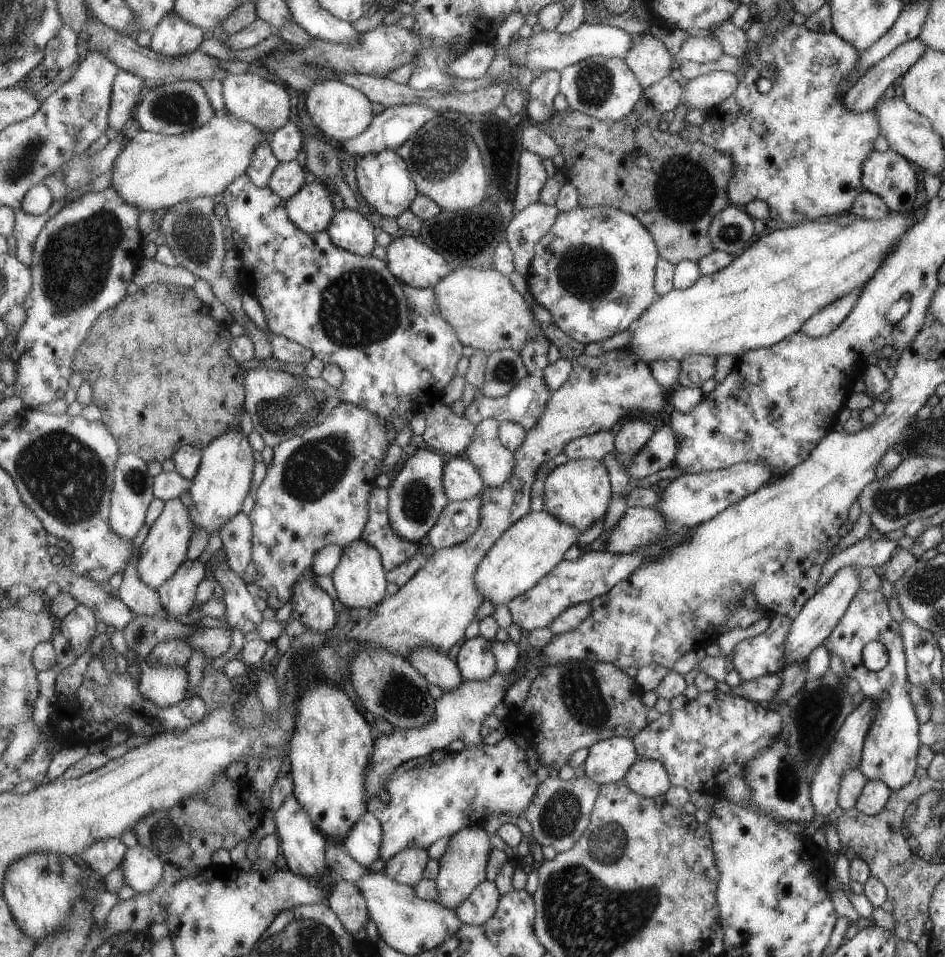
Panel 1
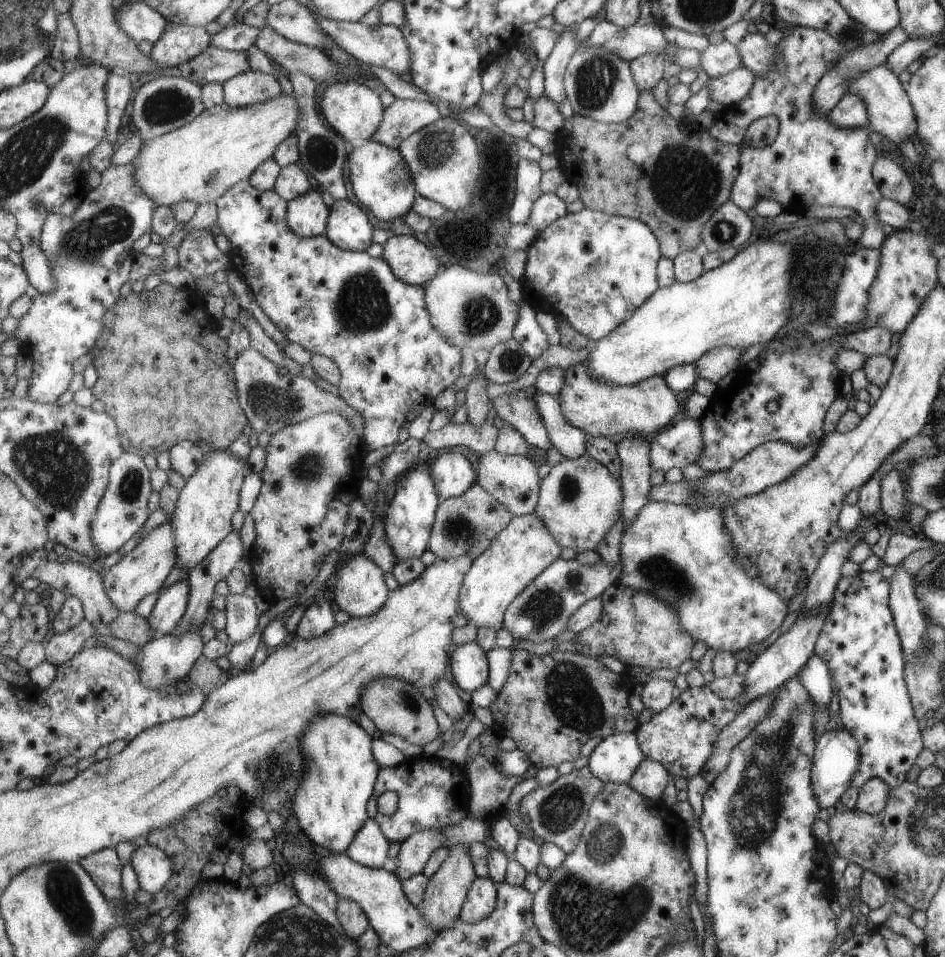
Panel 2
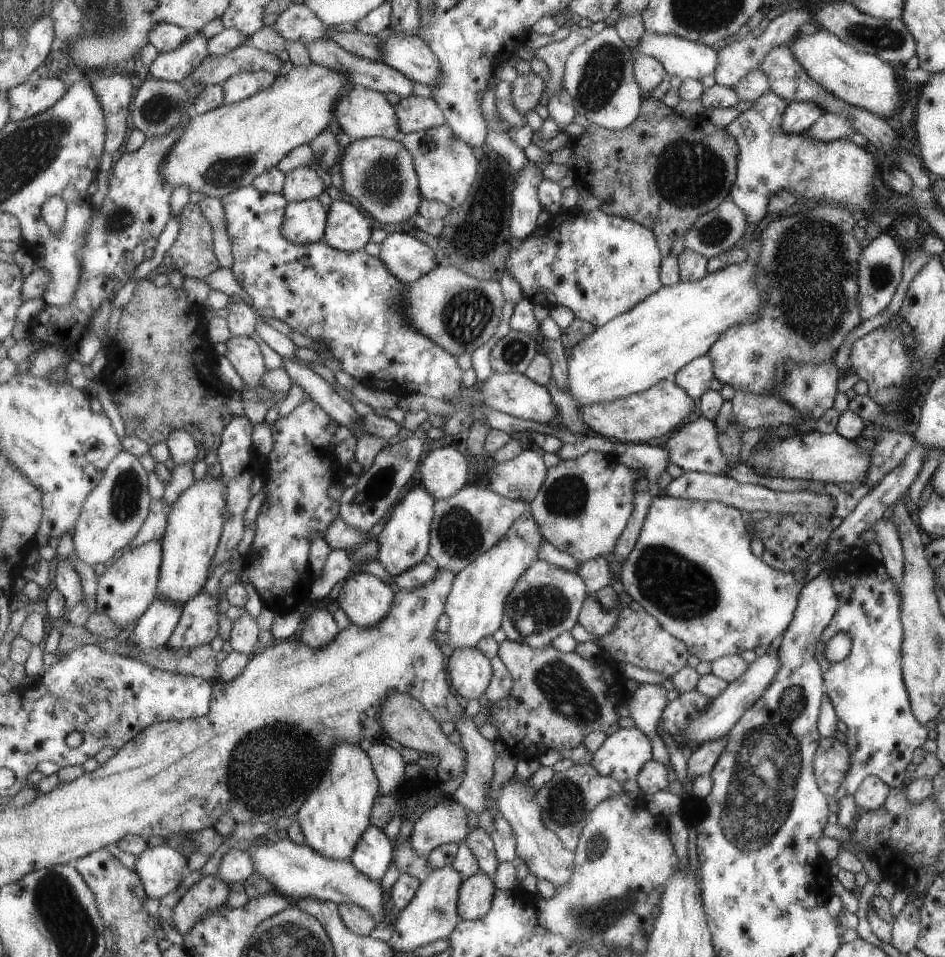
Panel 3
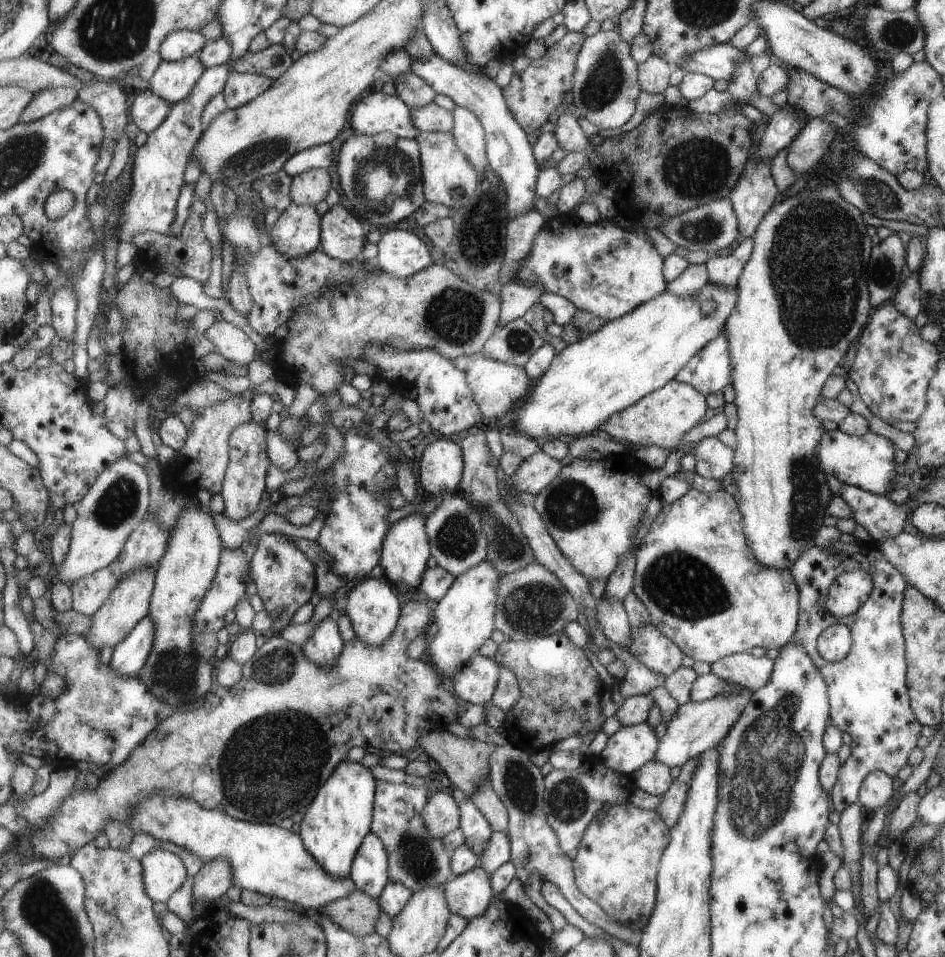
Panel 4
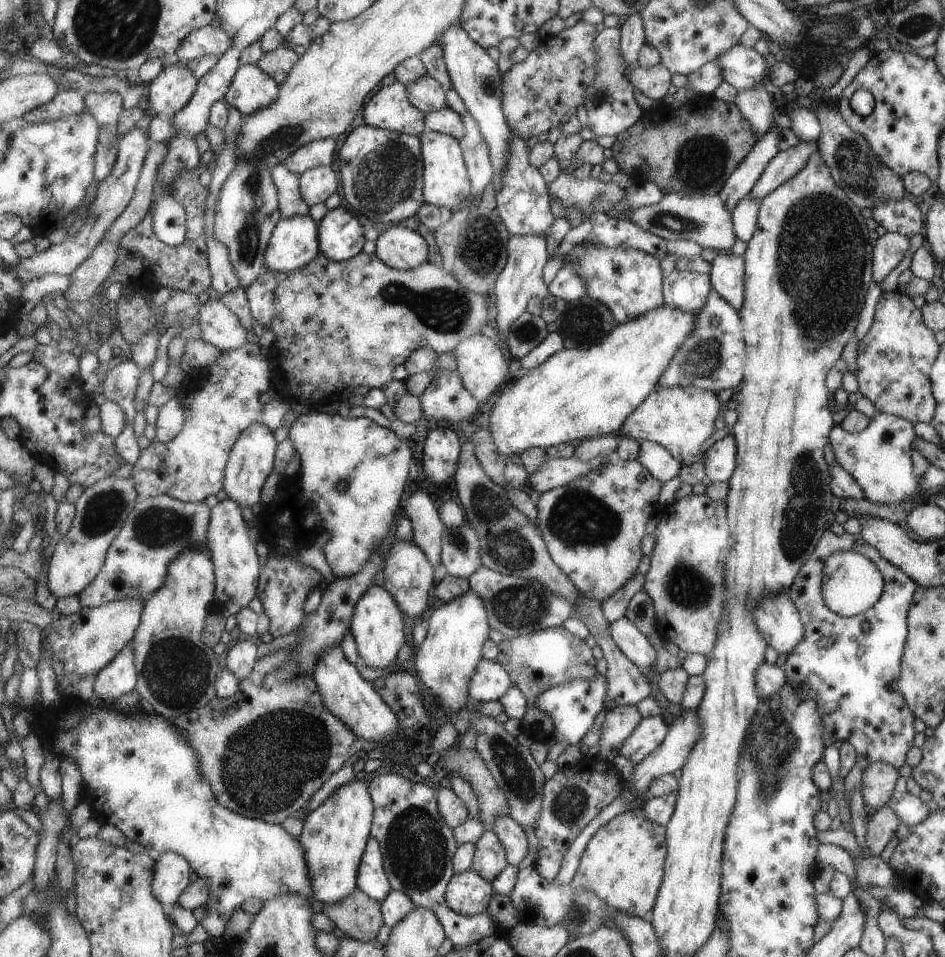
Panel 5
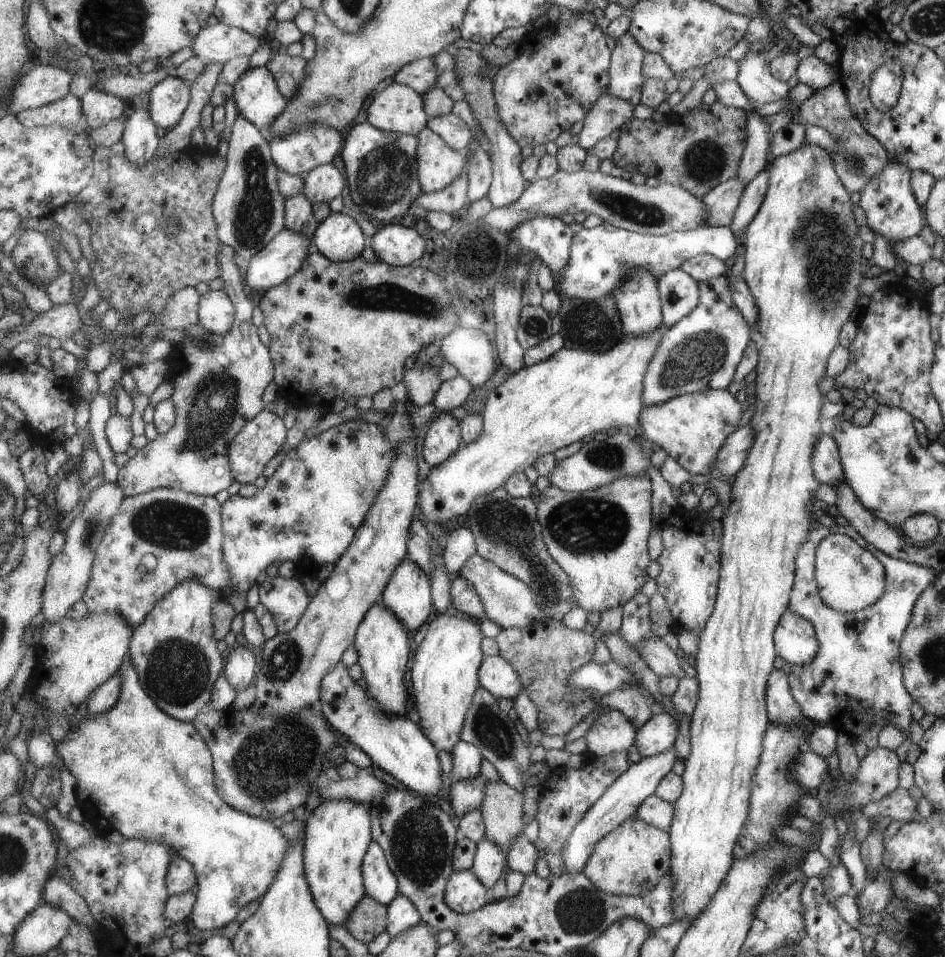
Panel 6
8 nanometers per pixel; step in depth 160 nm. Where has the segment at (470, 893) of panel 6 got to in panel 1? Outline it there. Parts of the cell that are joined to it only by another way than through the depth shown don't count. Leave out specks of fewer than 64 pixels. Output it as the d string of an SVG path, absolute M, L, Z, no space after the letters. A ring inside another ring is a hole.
M487 880L482 882L456 911L464 924L482 925L495 916L501 897L497 883Z

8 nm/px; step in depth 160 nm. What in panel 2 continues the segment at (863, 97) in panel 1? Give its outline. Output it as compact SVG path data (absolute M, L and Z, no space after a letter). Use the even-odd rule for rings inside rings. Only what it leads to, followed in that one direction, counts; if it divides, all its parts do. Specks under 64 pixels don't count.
M845 92L839 102L828 112L827 118L839 128L868 126L865 103L853 93Z

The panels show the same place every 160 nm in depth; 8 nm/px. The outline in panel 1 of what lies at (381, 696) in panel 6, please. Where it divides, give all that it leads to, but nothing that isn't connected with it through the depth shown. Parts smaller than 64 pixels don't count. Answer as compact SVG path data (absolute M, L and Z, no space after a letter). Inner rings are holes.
M362 538L344 548L341 562L330 578L338 600L348 608L370 611L387 596L388 571L384 567L381 551Z

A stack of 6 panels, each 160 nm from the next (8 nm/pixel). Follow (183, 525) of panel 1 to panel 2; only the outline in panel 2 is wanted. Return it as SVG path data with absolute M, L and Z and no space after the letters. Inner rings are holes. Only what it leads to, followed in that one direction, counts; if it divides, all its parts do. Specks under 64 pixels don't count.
M167 485L160 492L160 502L164 512L170 516L169 521L155 527L123 558L117 562L110 561L108 563L108 567L104 572L104 585L114 607L119 608L122 613L134 611L145 596L161 591L167 576L171 574L173 568L176 568L176 534L171 520L177 508L179 497L180 491L173 488L173 486Z

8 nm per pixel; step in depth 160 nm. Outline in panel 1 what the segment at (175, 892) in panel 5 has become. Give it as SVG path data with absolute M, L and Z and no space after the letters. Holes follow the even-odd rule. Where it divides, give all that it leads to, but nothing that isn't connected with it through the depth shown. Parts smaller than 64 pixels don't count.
M138 844L128 848L121 865L126 884L136 893L149 893L159 886L165 876L165 862L157 852Z

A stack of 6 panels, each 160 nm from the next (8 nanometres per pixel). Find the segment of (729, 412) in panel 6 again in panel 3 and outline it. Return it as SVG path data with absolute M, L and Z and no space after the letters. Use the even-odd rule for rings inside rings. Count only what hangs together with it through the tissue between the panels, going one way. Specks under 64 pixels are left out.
M671 376L643 393L635 393L608 403L583 405L579 410L593 434L624 443L649 443L654 437L661 441L681 428L685 418L693 410L693 400L687 390L681 388L674 376Z

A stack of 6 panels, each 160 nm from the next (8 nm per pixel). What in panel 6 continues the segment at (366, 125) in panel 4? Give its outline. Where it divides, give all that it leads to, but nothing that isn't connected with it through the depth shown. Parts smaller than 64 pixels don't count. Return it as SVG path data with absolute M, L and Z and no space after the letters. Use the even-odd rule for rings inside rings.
M397 82L375 94L366 116L381 130L415 136L428 126L430 119L422 94Z

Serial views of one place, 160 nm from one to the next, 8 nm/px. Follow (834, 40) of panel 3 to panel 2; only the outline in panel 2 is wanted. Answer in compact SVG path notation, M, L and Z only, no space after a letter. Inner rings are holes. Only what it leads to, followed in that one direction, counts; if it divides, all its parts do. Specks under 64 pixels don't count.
M877 65L861 73L849 84L846 92L856 94L865 103L868 126L888 139L889 143L898 148L903 140L912 142L911 138L916 135L917 125L916 118L913 118L913 112L911 112L912 106L909 106L908 94L903 92L901 84L887 68Z

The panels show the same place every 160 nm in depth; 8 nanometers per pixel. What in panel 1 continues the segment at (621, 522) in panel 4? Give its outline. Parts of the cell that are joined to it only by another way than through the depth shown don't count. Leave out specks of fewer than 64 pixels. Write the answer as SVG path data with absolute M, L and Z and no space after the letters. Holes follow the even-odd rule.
M568 459L564 465L556 467L544 482L544 509L553 514L555 518L560 518L565 524L576 526L577 530L587 532L597 522L605 520L608 508L612 501L612 478L603 461L595 459Z

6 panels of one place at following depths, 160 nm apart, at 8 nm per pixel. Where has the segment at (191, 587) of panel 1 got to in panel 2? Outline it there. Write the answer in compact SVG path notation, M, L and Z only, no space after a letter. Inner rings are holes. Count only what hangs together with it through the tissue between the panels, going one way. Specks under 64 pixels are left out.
M181 579L162 589L154 609L148 617L156 638L171 634L185 616L190 603L189 579Z

